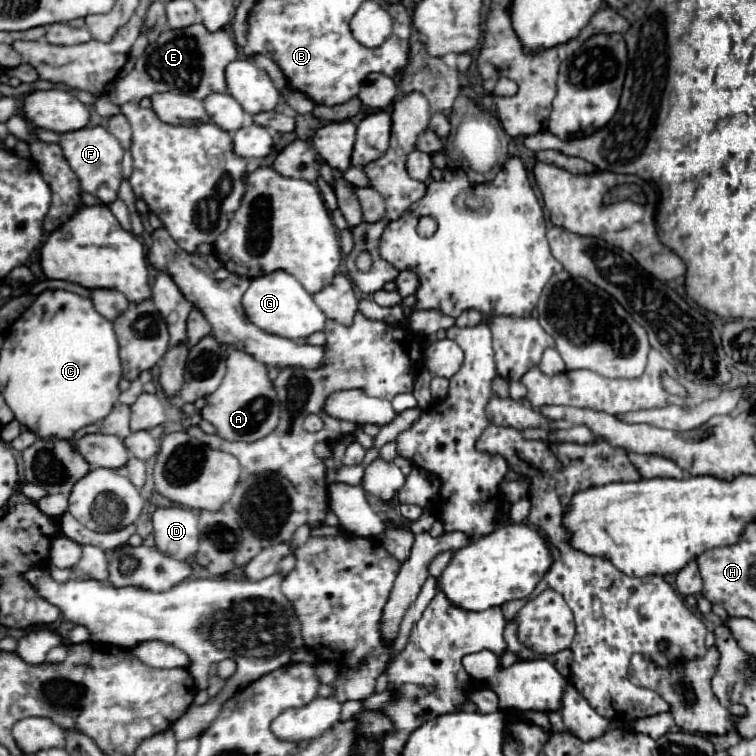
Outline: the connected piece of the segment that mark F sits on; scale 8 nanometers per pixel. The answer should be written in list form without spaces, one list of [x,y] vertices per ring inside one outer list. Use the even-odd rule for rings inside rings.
[[[84,127],[80,131],[62,133],[60,147],[62,147],[62,153],[64,153],[68,165],[78,175],[82,191],[92,193],[92,195],[96,195],[98,187],[112,177],[114,167],[120,165],[122,155],[124,155],[124,149],[120,147],[118,139],[114,135],[110,135],[108,129],[104,129],[104,127]]]

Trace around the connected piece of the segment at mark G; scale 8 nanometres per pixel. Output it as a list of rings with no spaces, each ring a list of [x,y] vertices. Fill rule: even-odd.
[[[274,271],[252,279],[248,291],[242,297],[242,305],[248,319],[256,327],[286,339],[306,339],[312,333],[322,331],[326,323],[326,315],[314,303],[312,295],[286,271]]]

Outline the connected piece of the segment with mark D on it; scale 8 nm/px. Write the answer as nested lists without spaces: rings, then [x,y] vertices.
[[[158,507],[152,513],[158,551],[172,559],[190,559],[198,551],[198,513],[186,507]]]

